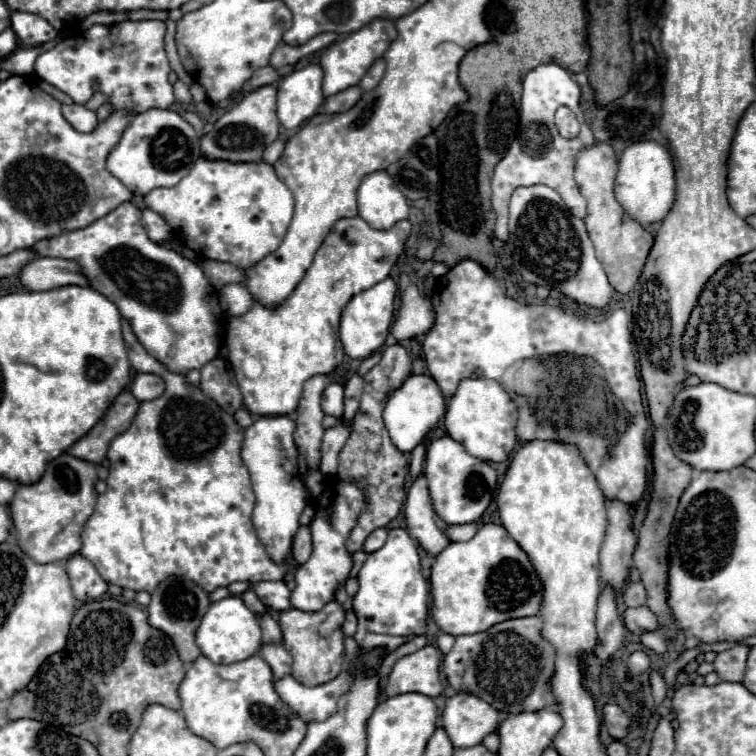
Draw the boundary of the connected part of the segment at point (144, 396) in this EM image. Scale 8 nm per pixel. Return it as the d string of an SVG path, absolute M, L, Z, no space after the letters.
M137 374L133 384L131 384L131 394L143 402L143 400L153 400L157 396L161 396L161 392L165 390L165 382L155 376L155 374Z

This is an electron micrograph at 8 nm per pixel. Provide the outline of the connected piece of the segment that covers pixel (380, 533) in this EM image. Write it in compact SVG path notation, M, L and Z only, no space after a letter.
M377 528L375 532L371 532L367 536L367 540L363 542L363 548L361 550L367 552L367 554L371 554L371 552L379 550L385 544L385 540L387 540L387 528Z

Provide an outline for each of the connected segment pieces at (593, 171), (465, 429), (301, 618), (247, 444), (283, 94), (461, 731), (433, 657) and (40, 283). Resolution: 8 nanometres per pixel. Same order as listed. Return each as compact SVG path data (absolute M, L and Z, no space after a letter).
M595 142L593 146L579 150L579 154L575 156L575 180L581 188L581 194L587 200L585 226L587 226L589 238L595 244L597 258L601 260L611 286L617 292L627 294L637 284L637 278L643 270L647 254L653 246L653 236L651 232L645 230L645 226L629 218L623 206L617 202L613 194L615 176L617 176L617 154L609 142Z
M465 378L461 380L455 396L447 404L445 414L445 428L449 436L461 444L467 440L467 452L487 462L505 462L509 460L517 436L517 406L509 398L509 394L501 388L499 382L487 378Z
M331 600L317 612L303 612L297 608L283 610L279 626L283 630L283 644L293 656L291 676L307 686L325 684L335 678L343 668L343 626L345 612L339 602Z
M265 416L255 420L245 430L245 440L241 446L241 458L251 474L253 492L257 498L253 524L275 562L285 560L291 552L293 536L299 530L299 516L307 506L305 486L297 472L297 448L293 442L293 430L295 422L289 416Z
M307 66L285 76L277 90L277 116L281 126L297 128L315 116L323 104L321 68Z
M463 692L447 700L441 720L455 748L471 748L497 730L499 712L481 698Z
M425 646L415 654L403 656L395 664L385 690L387 696L419 692L437 698L443 690L443 684L439 682L439 650L435 646Z
M35 258L27 262L19 272L19 280L27 290L53 290L65 284L87 284L77 264L61 258Z

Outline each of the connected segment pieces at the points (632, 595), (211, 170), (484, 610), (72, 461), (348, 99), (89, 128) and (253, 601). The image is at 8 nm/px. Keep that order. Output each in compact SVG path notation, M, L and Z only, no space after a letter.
M627 582L623 588L623 598L627 606L641 606L645 604L645 588L641 582Z
M199 158L177 186L155 188L153 192L149 192L145 196L145 206L161 214L165 222L173 228L173 234L191 250L195 250L201 258L229 262L243 270L257 264L257 260L279 248L293 218L293 194L277 178L273 166L267 162L233 164L225 160Z
M485 524L471 540L451 542L431 566L433 620L451 634L477 634L493 624L537 616L543 602L543 584L521 546L499 524Z
M61 454L47 464L45 474L35 484L19 484L9 510L17 530L17 544L39 564L67 560L81 548L81 530L95 510L95 464Z
M353 86L353 88L347 88L347 90L339 92L337 96L329 96L323 104L323 112L329 112L329 114L347 112L349 108L353 108L353 104L357 104L361 94L363 94L363 90L359 86Z
M79 104L63 106L63 116L79 132L93 132L93 128L97 128L97 124L99 124L95 112L87 110L85 106L79 106Z
M247 590L241 598L245 600L245 606L247 606L251 612L255 612L255 614L265 614L265 612L267 612L267 608L261 604L261 600L257 600L257 596L255 596L253 590Z

